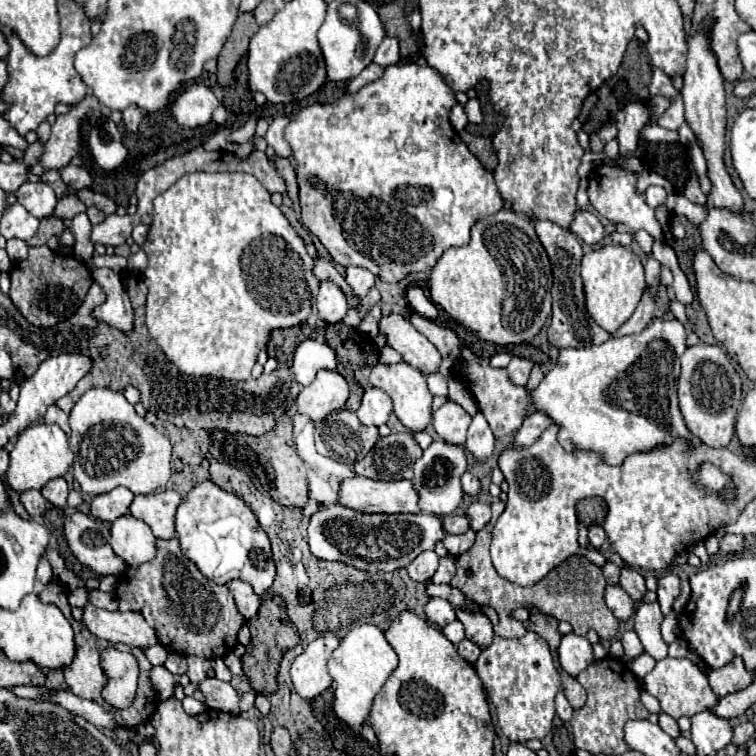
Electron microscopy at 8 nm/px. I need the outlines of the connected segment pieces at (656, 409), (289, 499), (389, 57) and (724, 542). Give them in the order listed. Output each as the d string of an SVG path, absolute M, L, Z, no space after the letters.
M656 317L642 333L610 337L602 345L560 349L556 367L528 393L528 413L544 411L552 417L560 425L558 439L564 449L592 449L602 453L606 463L612 465L620 465L630 453L672 443L674 437L692 441L676 397L680 355L684 351L686 327L676 317Z
M284 411L276 421L276 427L262 437L252 437L244 433L230 431L210 431L210 455L232 467L240 467L264 495L270 495L276 503L284 507L304 507L308 501L308 481L306 465L296 453L292 441L292 413Z
M386 37L376 55L374 55L374 63L378 63L380 67L388 67L388 65L396 65L400 59L400 51L398 51L398 39L396 37Z
M724 535L720 539L720 551L724 553L738 553L744 547L744 535Z

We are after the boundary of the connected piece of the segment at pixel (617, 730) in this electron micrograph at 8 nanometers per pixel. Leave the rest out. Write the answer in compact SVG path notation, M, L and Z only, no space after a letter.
M614 659L596 661L576 677L580 685L588 691L588 701L582 709L574 711L570 727L574 735L574 745L592 755L622 755L628 749L624 743L624 723L628 719L648 719L650 715L648 709L640 703L640 681L626 665L622 665L620 671L614 671L612 663Z

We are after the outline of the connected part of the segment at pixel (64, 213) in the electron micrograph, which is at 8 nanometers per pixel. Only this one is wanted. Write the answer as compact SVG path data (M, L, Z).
M70 195L70 197L64 197L64 199L58 201L58 205L56 205L52 215L60 217L60 219L72 219L74 215L78 215L82 211L86 211L86 205L78 197Z

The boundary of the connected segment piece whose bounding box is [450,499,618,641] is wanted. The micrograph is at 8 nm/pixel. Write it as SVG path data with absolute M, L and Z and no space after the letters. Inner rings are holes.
M500 499L492 501L492 519L490 523L476 533L476 543L472 545L472 549L468 549L466 553L462 553L458 557L456 563L456 575L450 581L452 587L460 589L468 599L472 599L478 605L488 605L492 607L500 621L494 627L494 633L500 637L510 637L510 639L518 639L524 635L524 625L518 623L516 619L510 617L510 611L518 609L518 607L538 607L542 613L556 617L558 621L568 621L574 627L576 635L586 635L588 629L594 629L598 633L598 637L602 641L610 641L616 637L618 631L618 619L612 615L612 611L606 607L604 603L604 587L606 587L606 579L602 575L602 569L594 563L590 563L586 557L578 557L572 555L570 559L566 559L564 563L560 563L556 569L552 569L542 581L540 585L532 585L532 587L520 587L514 583L508 583L504 577L500 577L490 561L490 539L492 539L492 527L496 523L496 519L500 517L500 513L504 511L504 503ZM466 569L472 569L474 575L466 577Z

